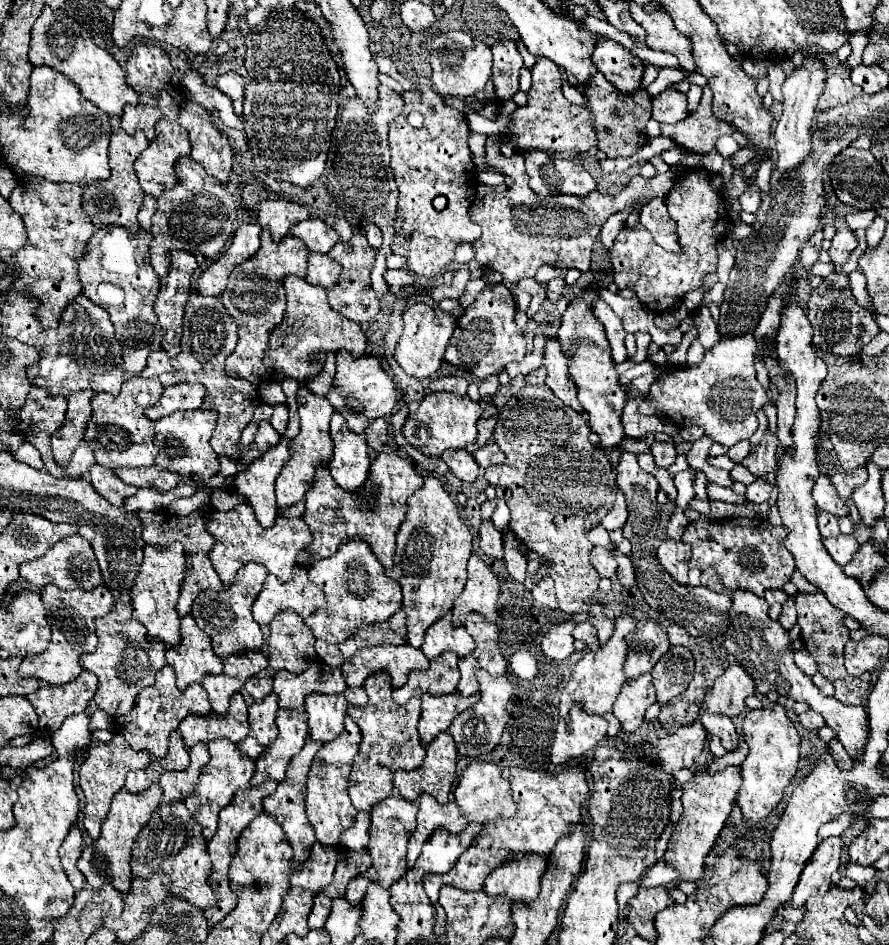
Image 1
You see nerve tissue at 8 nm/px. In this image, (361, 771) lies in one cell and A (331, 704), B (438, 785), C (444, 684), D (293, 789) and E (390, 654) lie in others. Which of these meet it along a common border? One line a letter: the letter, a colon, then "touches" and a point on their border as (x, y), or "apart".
A: touches (359, 704)
B: touches (407, 769)
C: touches (401, 703)
D: apart
E: touches (384, 671)

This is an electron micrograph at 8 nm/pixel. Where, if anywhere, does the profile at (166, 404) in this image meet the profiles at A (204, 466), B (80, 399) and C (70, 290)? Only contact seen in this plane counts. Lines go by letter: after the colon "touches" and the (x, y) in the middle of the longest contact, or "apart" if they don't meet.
A: touches (177, 411)
B: apart
C: apart

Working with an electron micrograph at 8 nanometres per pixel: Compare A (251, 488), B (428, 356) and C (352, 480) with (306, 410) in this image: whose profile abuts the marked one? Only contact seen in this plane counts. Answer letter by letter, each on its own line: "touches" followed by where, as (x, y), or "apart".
A: touches (277, 477)
B: apart
C: touches (331, 437)

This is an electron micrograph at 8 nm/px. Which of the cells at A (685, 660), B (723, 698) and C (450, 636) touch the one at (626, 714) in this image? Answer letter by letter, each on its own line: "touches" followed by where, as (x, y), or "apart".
A: touches (654, 685)
B: apart
C: apart

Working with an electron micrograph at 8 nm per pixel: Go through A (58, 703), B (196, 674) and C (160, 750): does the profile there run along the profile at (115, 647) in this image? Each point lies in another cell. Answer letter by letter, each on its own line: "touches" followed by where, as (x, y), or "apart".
A: touches (96, 679)
B: touches (164, 655)
C: touches (141, 691)

